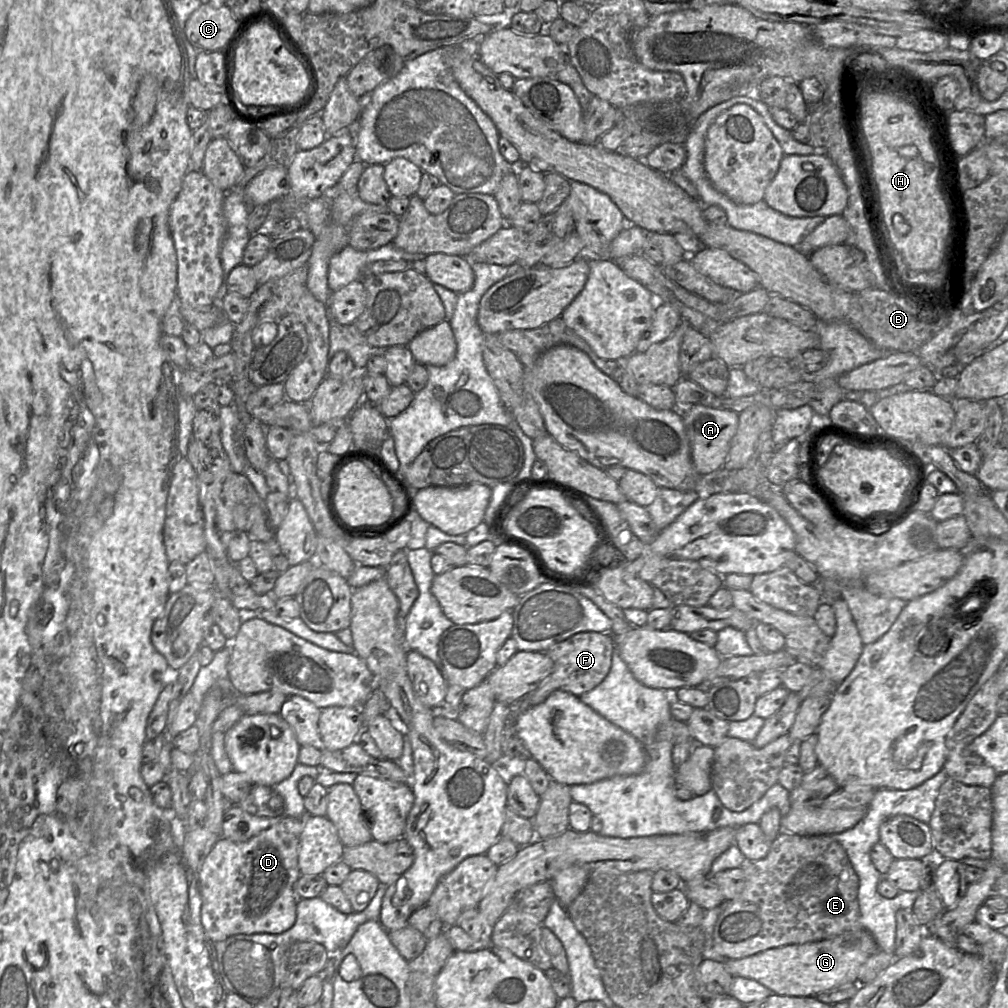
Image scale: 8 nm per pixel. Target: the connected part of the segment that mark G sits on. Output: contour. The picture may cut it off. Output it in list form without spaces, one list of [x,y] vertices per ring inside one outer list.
[[[864,927],[846,931],[834,938],[771,948],[741,959],[728,959],[725,970],[733,977],[755,980],[773,994],[815,997],[834,987],[858,983],[861,966],[881,950],[874,936]]]

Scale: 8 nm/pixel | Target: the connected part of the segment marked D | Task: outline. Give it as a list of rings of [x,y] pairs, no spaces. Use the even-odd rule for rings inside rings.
[[[304,815],[301,818],[283,816],[256,836],[245,842],[234,842],[219,838],[205,858],[197,882],[201,896],[201,924],[207,937],[219,942],[237,934],[279,934],[293,926],[296,921],[298,897],[294,884],[301,876],[298,866],[300,835]]]

